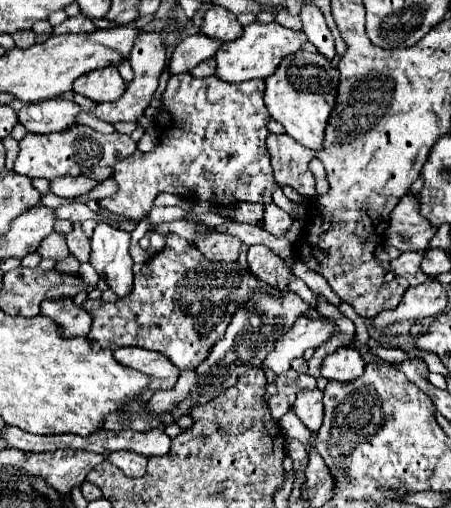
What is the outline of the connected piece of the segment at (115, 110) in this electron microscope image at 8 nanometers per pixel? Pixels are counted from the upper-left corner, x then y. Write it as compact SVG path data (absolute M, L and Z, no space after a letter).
M139 31L137 35L137 41L129 53L129 63L131 63L131 69L135 73L133 81L127 83L127 89L125 93L117 99L117 101L111 101L111 103L95 103L95 107L91 109L91 115L95 115L97 119L101 121L107 121L107 123L121 123L121 121L137 121L143 111L149 107L155 91L157 91L157 83L159 83L159 77L161 77L161 71L165 69L165 63L167 63L167 51L165 51L165 43L163 43L163 35L157 33L157 31Z

